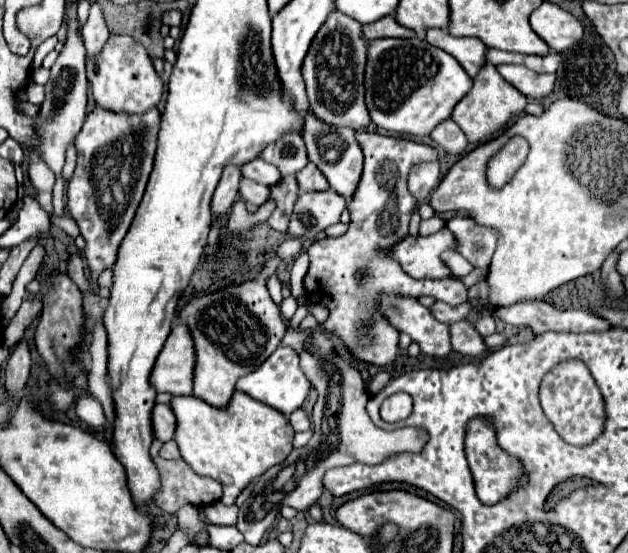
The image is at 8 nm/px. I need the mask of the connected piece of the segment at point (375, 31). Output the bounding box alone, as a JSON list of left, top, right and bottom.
[362,16,416,40]

